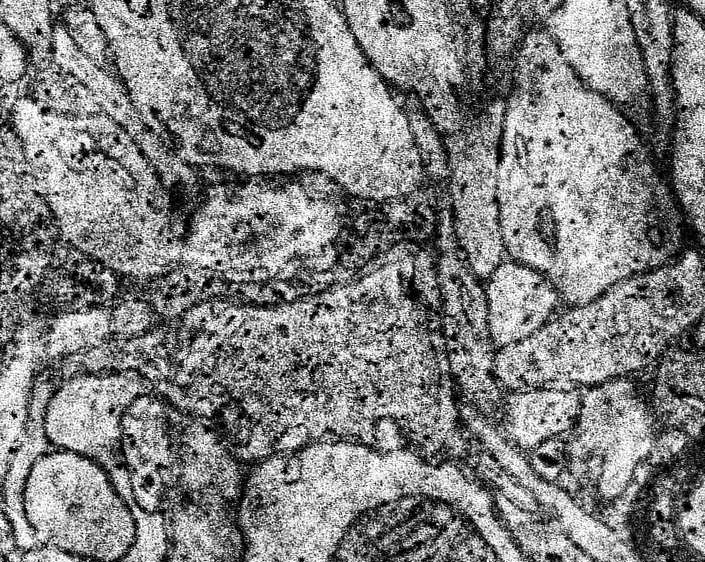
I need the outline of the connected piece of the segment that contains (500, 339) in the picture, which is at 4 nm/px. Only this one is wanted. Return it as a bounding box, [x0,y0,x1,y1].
[485,260,558,349]

